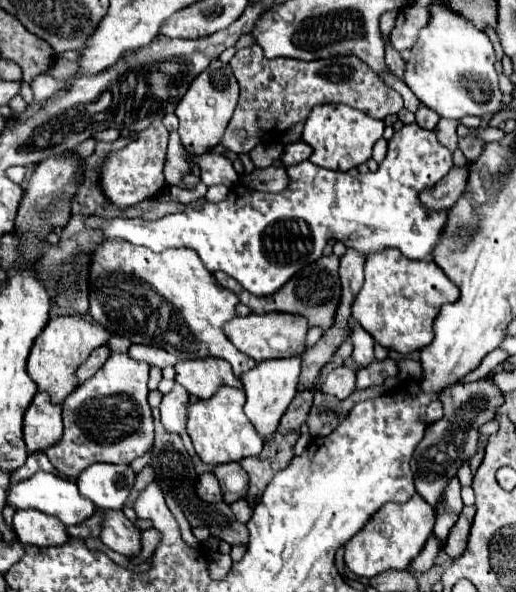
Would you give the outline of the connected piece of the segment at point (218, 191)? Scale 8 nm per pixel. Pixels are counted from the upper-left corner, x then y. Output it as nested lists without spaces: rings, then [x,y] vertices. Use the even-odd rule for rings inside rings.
[[[213,185],[211,188],[209,188],[209,190],[207,190],[207,196],[205,196],[205,198],[207,198],[209,202],[217,203],[225,200],[229,192],[230,190],[226,186]]]

